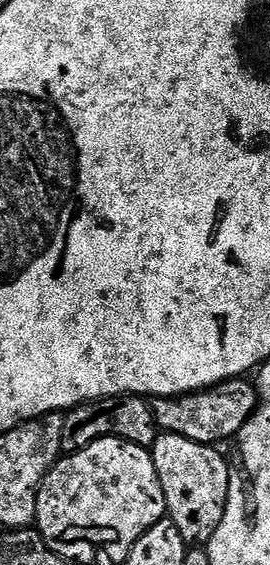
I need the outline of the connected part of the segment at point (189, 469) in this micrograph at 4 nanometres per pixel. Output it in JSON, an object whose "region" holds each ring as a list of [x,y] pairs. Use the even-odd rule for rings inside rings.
{"region":[[[159,433],[149,448],[161,489],[167,502],[166,518],[177,525],[181,537],[188,545],[206,545],[217,533],[221,517],[225,517],[227,494],[231,484],[232,464],[223,460],[222,450],[210,443],[189,441],[189,437]]]}

